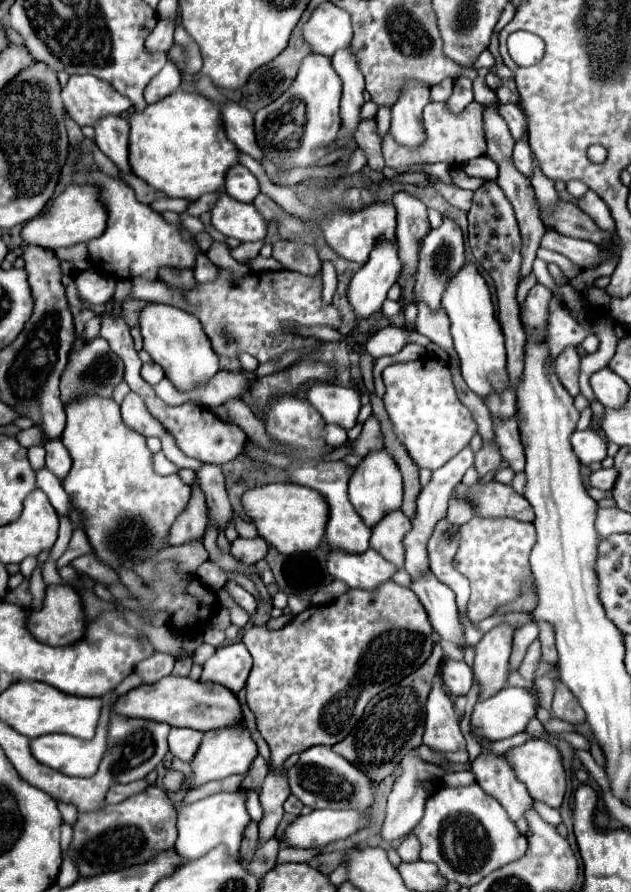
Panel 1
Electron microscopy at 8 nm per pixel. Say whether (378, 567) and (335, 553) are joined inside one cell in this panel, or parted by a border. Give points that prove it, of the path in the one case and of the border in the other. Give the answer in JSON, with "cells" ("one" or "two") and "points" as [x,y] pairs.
{"cells":"one","points":[[342,560]]}

